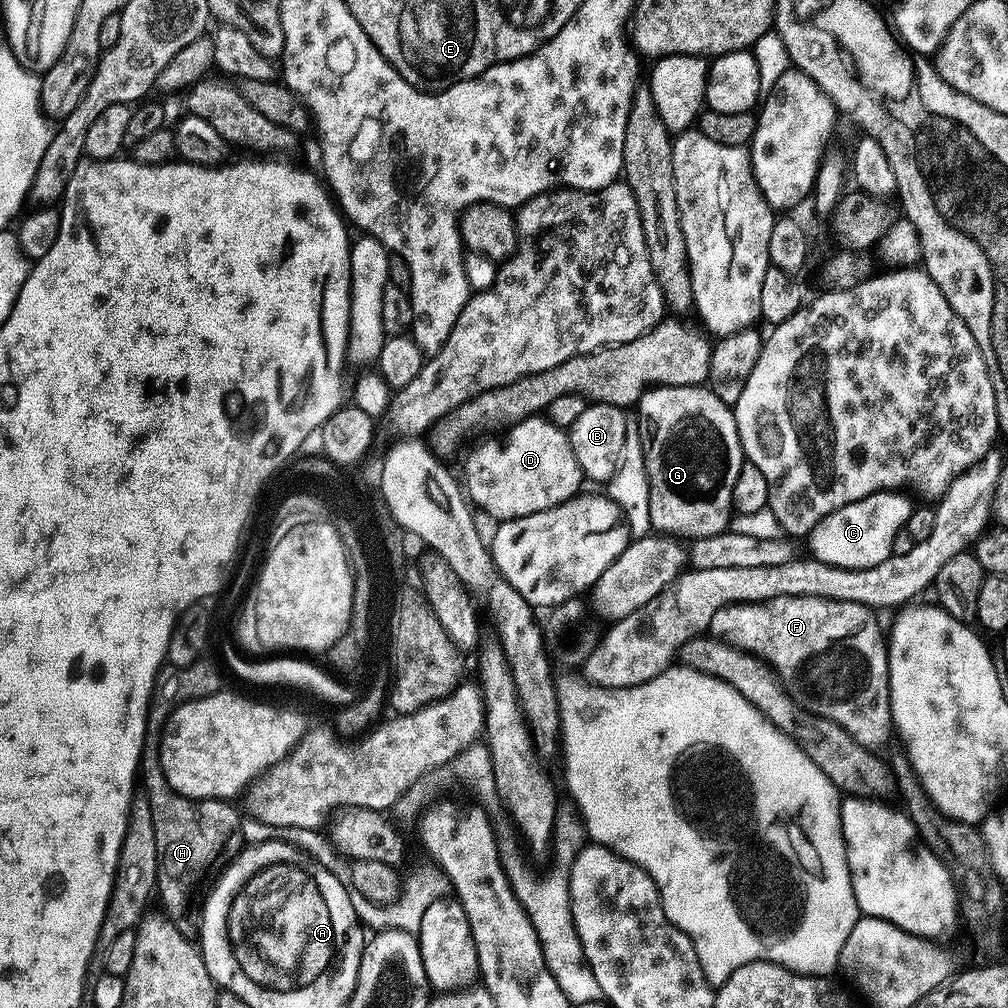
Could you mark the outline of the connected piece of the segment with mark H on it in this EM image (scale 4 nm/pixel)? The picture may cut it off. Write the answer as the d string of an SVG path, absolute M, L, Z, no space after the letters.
M201 658L194 661L190 666L169 671L169 676L166 677L167 675L165 675L157 683L154 689L154 706L148 709L148 725L144 731L144 748L140 751L138 772L142 777L142 795L148 799L150 818L154 822L154 842L158 845L158 874L156 875L155 895L158 900L160 896L160 900L164 903L164 908L168 912L184 912L187 910L188 903L192 900L192 891L204 880L204 871L219 858L224 844L230 843L234 838L237 839L242 819L241 813L236 813L235 803L223 800L197 802L189 798L189 796L178 794L170 786L170 782L162 770L160 740L164 737L164 729L168 727L172 709L177 708L179 704L186 703L187 700L201 700L221 691L220 672L214 665L207 664L206 661L207 659Z

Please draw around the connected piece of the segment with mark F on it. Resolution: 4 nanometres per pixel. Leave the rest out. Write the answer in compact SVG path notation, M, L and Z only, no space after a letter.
M775 596L773 600L763 600L760 604L726 605L722 610L718 610L718 614L714 614L714 618L710 618L708 632L715 636L717 640L724 640L727 644L741 648L743 652L750 652L752 655L760 657L776 673L801 708L807 708L809 712L816 716L825 716L834 722L838 722L838 726L842 726L842 730L850 733L863 748L876 750L879 749L879 744L887 742L888 735L893 735L894 725L892 723L892 704L888 700L888 650L886 640L885 637L880 637L880 628L876 625L876 620L872 616L875 615L864 605L846 602L845 600L828 600L824 596Z

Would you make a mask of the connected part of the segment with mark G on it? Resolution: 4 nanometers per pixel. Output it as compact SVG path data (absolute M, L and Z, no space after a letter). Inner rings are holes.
M659 386L648 389L640 396L638 405L639 415L652 427L652 437L647 437L646 451L644 453L644 461L646 462L646 474L648 475L648 485L650 486L650 522L653 529L660 534L669 534L676 538L685 538L689 536L689 541L695 542L702 538L710 538L711 536L719 536L721 532L729 527L730 521L734 515L732 507L732 495L734 494L734 482L738 482L738 474L746 466L746 457L744 455L744 447L740 444L740 435L738 434L738 426L736 425L735 411L726 402L722 402L722 398L718 398L718 394L714 394L711 388L707 386Z

